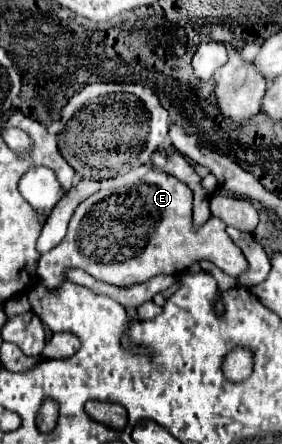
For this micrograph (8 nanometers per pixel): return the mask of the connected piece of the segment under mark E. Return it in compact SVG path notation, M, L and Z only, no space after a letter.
M148 171L134 185L100 189L82 201L70 219L66 237L42 255L38 275L46 287L56 287L64 281L66 269L80 267L104 283L132 287L160 273L180 275L190 263L208 259L224 273L238 277L248 271L248 261L224 229L224 221L216 217L194 229L192 189L164 171Z

